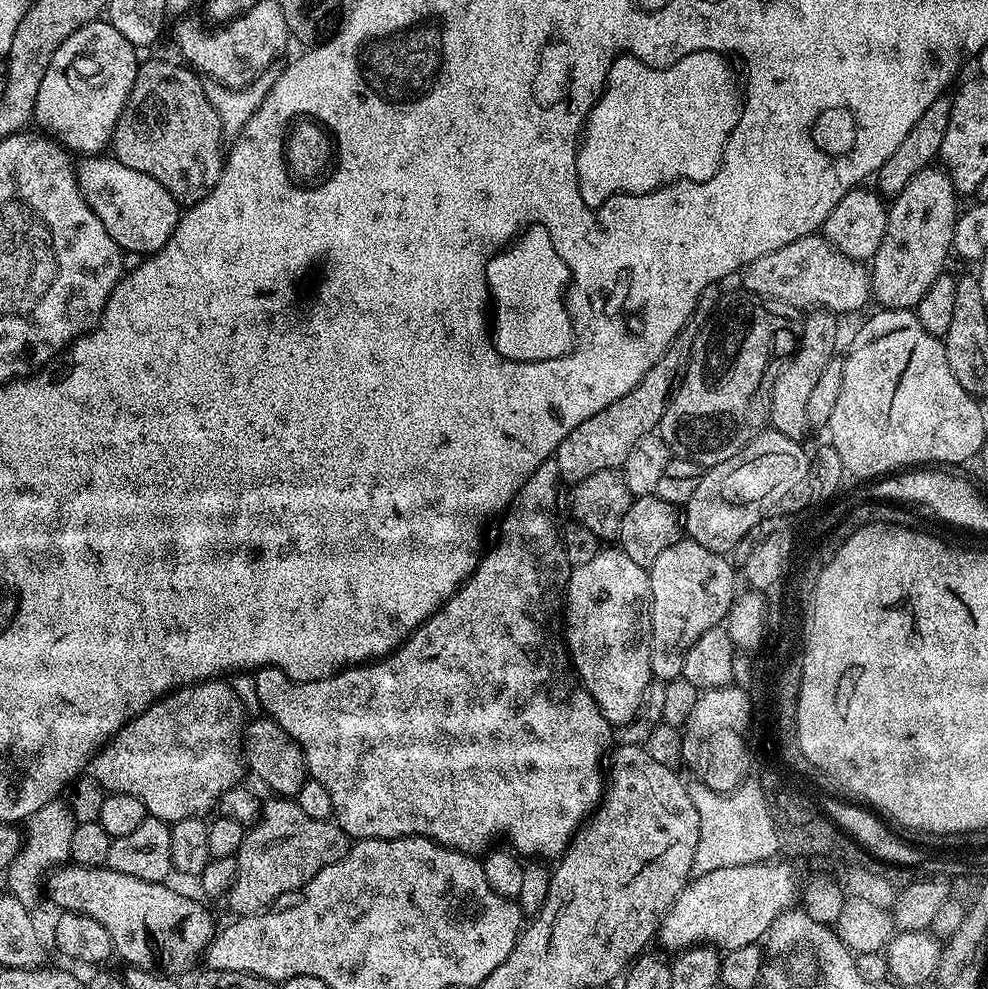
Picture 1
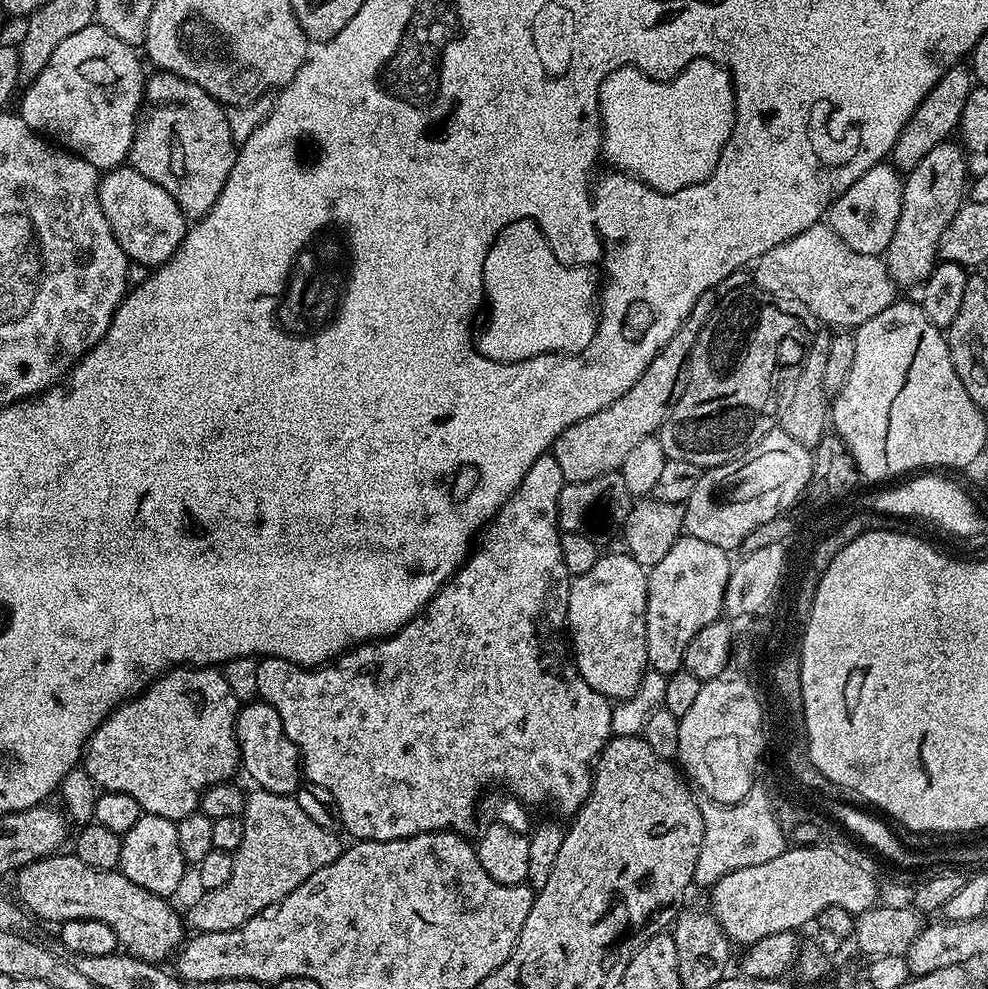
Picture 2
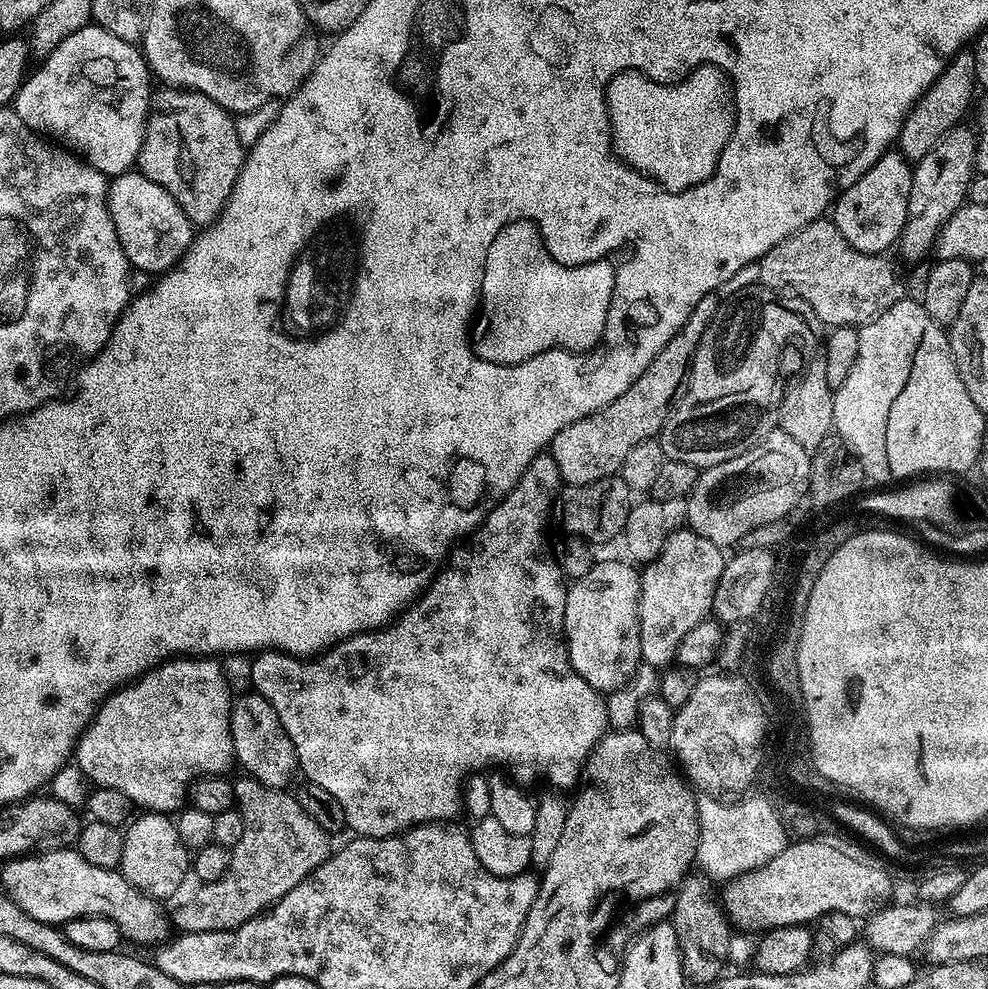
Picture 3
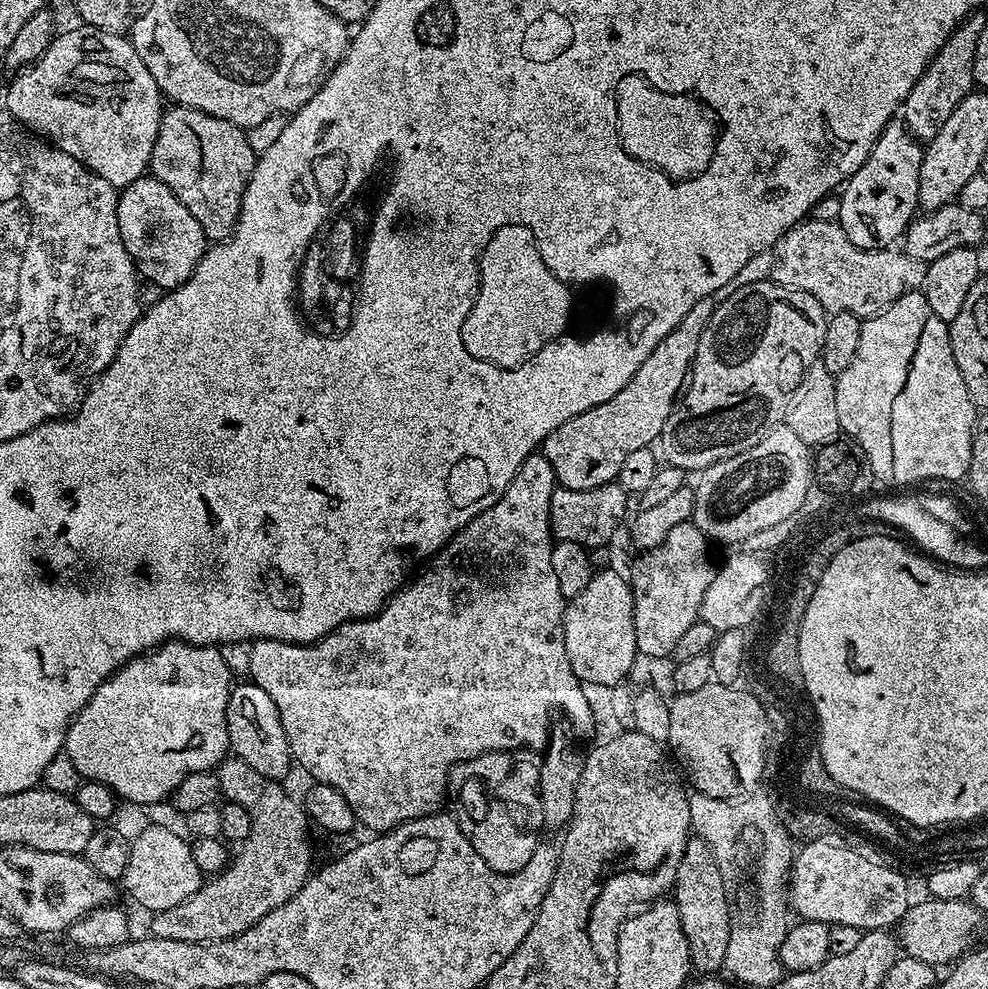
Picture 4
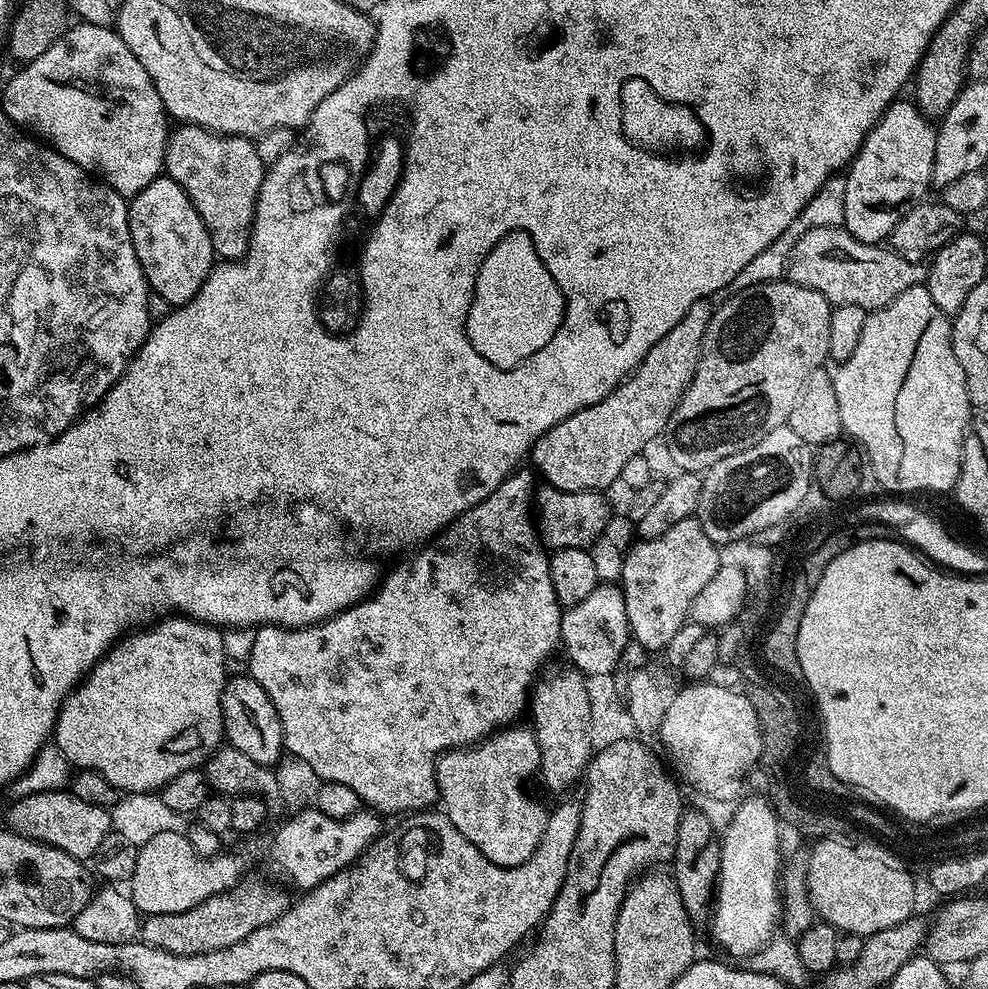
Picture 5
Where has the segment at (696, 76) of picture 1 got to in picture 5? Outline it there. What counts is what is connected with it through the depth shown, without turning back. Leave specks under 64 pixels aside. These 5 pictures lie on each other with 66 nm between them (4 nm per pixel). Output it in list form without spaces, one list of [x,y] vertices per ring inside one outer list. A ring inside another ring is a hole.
[[[642,79],[627,80],[622,86],[620,101],[622,102],[624,136],[631,144],[644,149],[645,152],[672,154],[675,153],[672,152],[675,148],[696,150],[705,143],[706,133],[699,116],[686,104],[672,104],[669,100],[663,100]]]

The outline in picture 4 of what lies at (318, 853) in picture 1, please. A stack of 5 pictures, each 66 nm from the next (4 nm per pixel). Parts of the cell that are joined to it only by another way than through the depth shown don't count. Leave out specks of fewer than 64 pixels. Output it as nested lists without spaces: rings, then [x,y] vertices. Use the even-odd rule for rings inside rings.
[[[235,754],[229,755],[215,769],[216,777],[220,783],[221,797],[229,804],[243,806],[250,813],[250,838],[246,838],[244,843],[239,845],[240,852],[231,857],[230,863],[223,872],[216,873],[215,876],[205,879],[201,883],[200,889],[186,902],[178,902],[178,906],[170,906],[170,910],[162,910],[151,917],[152,928],[151,935],[158,938],[170,938],[178,942],[198,942],[205,944],[207,940],[229,940],[254,926],[270,910],[278,910],[302,886],[308,881],[309,876],[314,871],[312,864],[312,840],[308,837],[308,828],[310,821],[308,813],[304,811],[304,805],[299,799],[296,800],[283,787],[281,781],[271,780],[258,770],[246,766]]]

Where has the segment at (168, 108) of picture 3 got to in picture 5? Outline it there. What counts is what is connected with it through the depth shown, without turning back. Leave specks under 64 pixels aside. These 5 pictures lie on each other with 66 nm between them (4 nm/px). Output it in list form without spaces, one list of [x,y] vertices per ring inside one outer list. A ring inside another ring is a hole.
[[[197,124],[173,127],[164,143],[164,172],[194,202],[198,218],[210,234],[213,253],[221,261],[243,258],[248,249],[258,190],[264,181],[266,160],[246,136],[221,136]]]

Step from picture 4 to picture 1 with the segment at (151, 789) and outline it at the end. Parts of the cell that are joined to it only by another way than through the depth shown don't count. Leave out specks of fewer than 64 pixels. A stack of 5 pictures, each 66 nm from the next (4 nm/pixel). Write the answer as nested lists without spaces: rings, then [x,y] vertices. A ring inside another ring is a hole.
[[[213,678],[211,680],[197,680],[193,683],[177,687],[160,700],[155,700],[149,708],[142,710],[142,714],[138,714],[129,724],[122,726],[115,732],[111,740],[93,756],[90,765],[90,774],[103,786],[105,793],[134,794],[134,798],[138,798],[142,802],[142,806],[146,806],[148,815],[159,820],[175,822],[182,818],[190,818],[191,816],[203,817],[205,814],[208,814],[204,812],[210,811],[211,808],[213,811],[217,807],[220,796],[226,794],[226,790],[237,787],[246,775],[246,765],[242,755],[245,723],[246,713],[242,702],[238,698],[238,694],[234,694],[232,685],[227,679]]]

